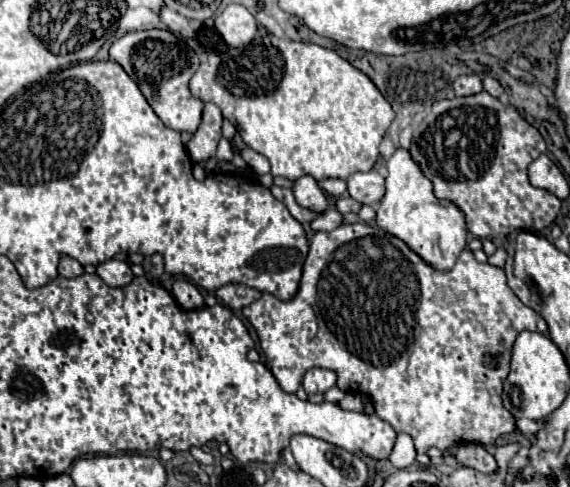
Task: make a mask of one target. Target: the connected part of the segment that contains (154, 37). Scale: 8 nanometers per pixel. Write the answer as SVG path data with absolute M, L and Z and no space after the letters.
M149 29L149 31L135 31L127 33L117 39L111 49L111 59L125 67L127 75L141 87L141 93L149 99L149 105L157 113L157 117L165 123L165 127L175 131L195 133L201 123L203 101L193 99L187 87L187 79L199 67L197 53L177 35L163 29Z

